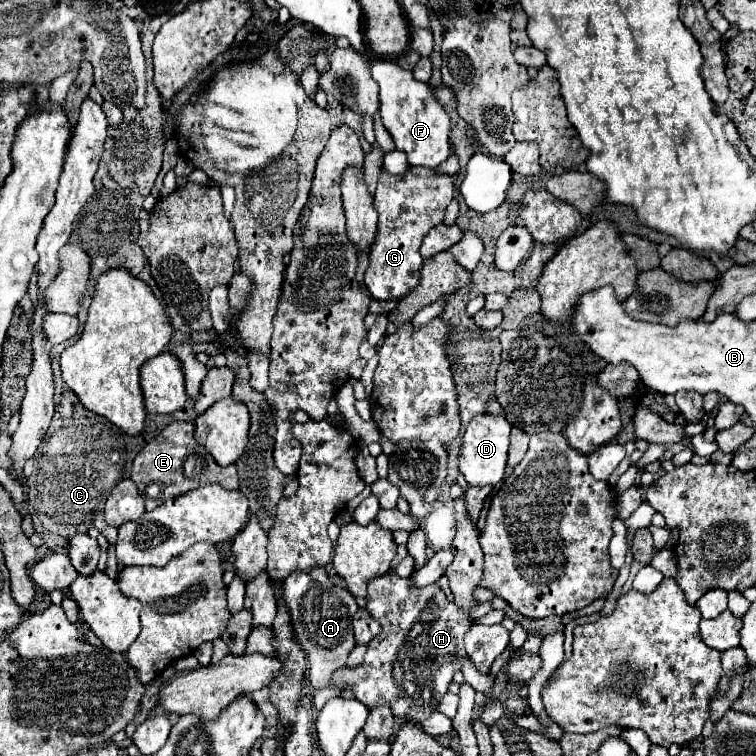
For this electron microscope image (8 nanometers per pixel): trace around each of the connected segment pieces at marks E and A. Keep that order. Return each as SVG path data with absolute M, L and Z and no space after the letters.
M173 421L153 441L149 441L145 445L145 449L135 457L131 479L137 483L147 511L153 511L157 505L161 505L169 497L183 495L191 489L197 489L197 487L209 485L209 483L219 483L223 489L229 489L229 491L239 489L237 467L235 465L227 465L227 467L217 465L215 459L207 451L203 451L205 447L197 445L193 431L195 431L193 423Z
M325 569L311 571L309 575L297 573L289 575L283 583L283 603L291 615L291 625L295 639L301 649L307 653L307 679L315 689L327 687L331 673L339 667L345 667L349 651L355 647L353 639L353 615L357 611L355 597L349 591L337 589Z

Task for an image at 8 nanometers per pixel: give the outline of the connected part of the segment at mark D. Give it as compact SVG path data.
M481 413L471 419L463 435L461 455L459 455L459 471L465 475L465 481L469 485L495 485L501 481L507 461L509 433L511 433L511 425L505 419L505 415Z

